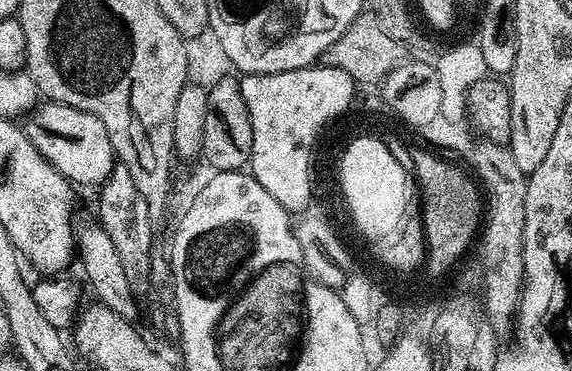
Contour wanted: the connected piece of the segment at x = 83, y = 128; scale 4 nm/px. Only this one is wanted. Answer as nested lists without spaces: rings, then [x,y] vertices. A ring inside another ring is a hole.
[[[42,102],[29,113],[26,122],[24,131],[32,146],[36,146],[38,153],[71,184],[101,186],[110,179],[116,166],[114,147],[108,138],[108,130],[104,130],[104,122],[100,122],[96,114],[76,110],[67,104]]]

